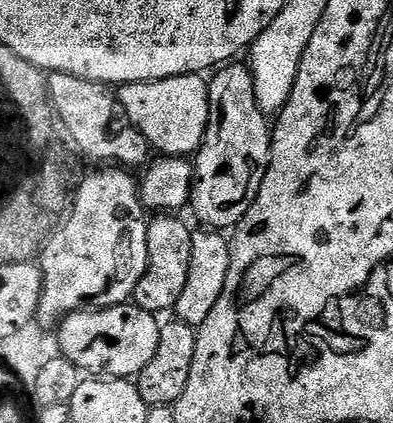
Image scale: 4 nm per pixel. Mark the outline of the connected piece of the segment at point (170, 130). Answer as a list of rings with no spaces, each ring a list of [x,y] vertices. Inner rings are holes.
[[[187,73],[183,77],[170,77],[160,81],[138,81],[132,85],[124,85],[118,90],[117,100],[125,114],[126,120],[135,126],[151,145],[156,154],[168,157],[187,157],[199,152],[199,144],[203,142],[205,127],[209,119],[208,82],[202,76]]]

